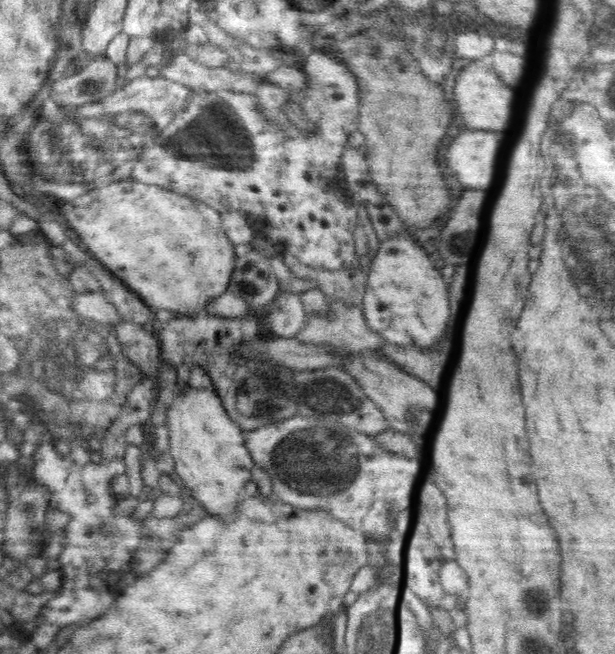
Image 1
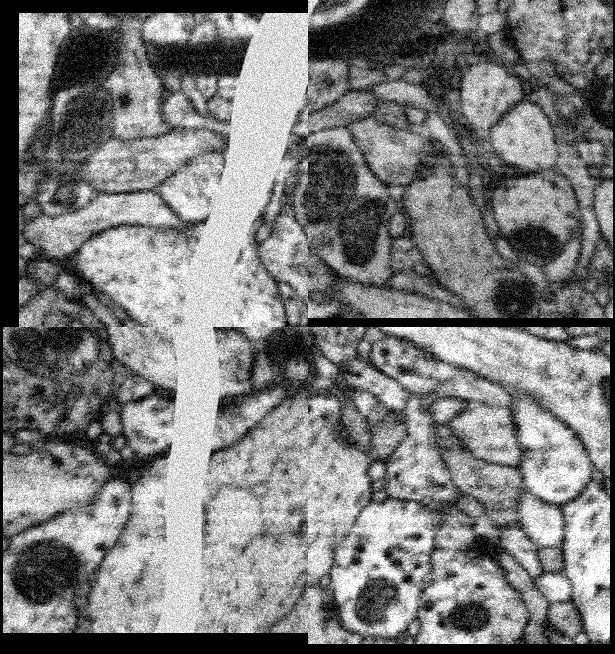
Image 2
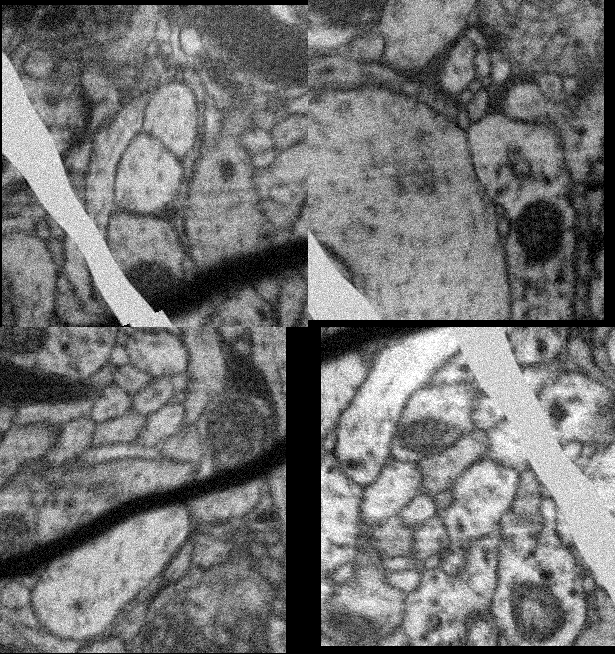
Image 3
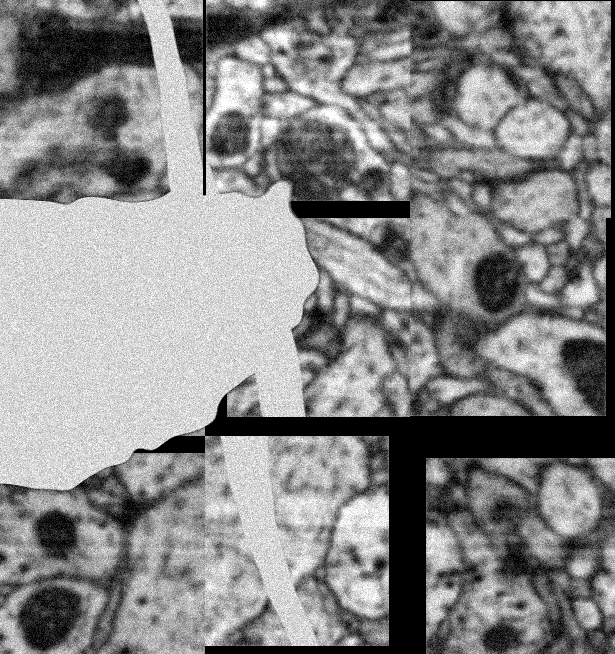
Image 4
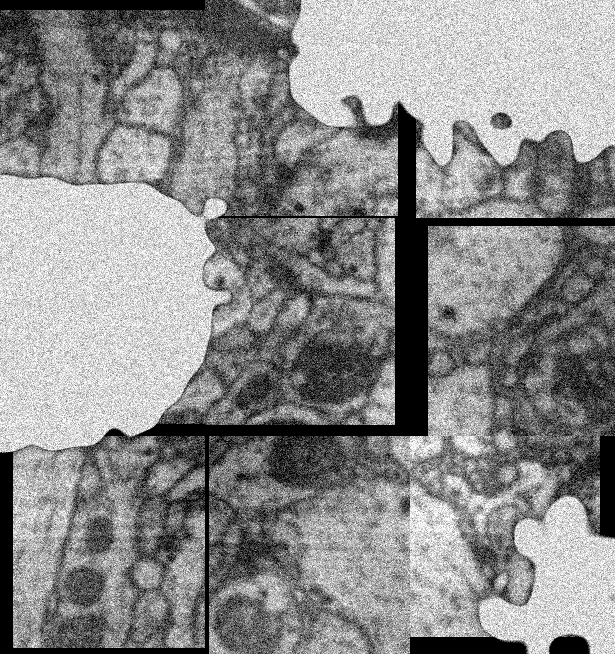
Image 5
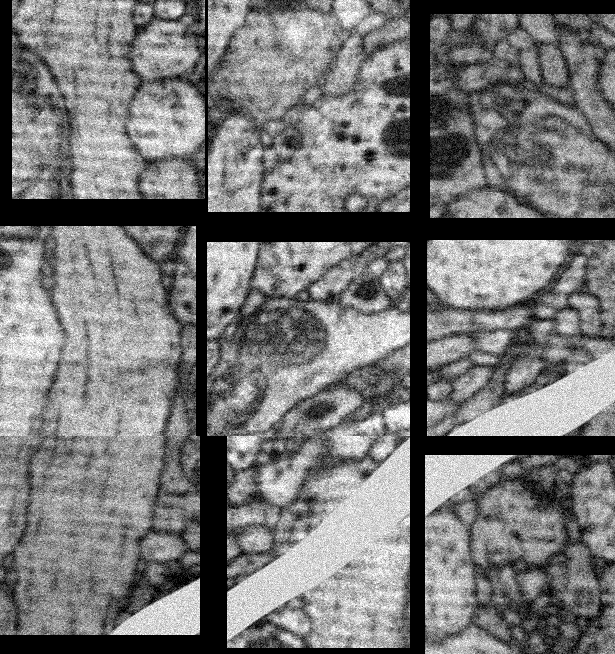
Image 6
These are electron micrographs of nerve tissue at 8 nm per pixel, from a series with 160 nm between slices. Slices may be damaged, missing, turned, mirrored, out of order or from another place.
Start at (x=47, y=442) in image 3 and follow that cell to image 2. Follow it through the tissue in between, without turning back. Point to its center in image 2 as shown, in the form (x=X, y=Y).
(x=394, y=156)

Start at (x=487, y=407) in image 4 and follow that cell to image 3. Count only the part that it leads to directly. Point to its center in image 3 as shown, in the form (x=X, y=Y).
(x=437, y=415)

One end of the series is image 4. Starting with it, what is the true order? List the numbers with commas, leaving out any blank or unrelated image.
4, 2, 3, 5, 1, 6

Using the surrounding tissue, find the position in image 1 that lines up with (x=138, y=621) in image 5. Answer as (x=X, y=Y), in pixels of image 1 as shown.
(x=478, y=630)

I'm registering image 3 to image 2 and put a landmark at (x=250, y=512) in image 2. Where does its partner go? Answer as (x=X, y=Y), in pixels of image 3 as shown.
(x=388, y=161)

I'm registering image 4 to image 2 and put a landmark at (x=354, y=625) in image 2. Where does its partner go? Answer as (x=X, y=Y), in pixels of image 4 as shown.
(x=343, y=623)

